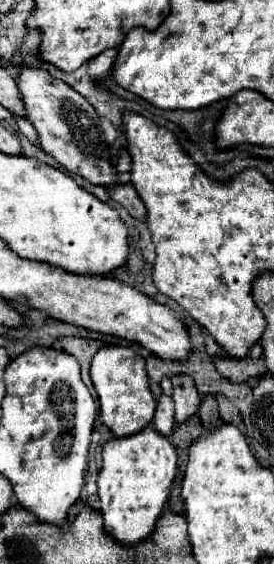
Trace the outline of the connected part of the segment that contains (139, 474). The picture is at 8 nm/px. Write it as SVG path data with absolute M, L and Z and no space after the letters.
M151 426L133 436L109 440L103 448L103 468L97 480L105 532L127 546L139 544L151 536L167 504L175 474L177 452L169 438L155 432Z

